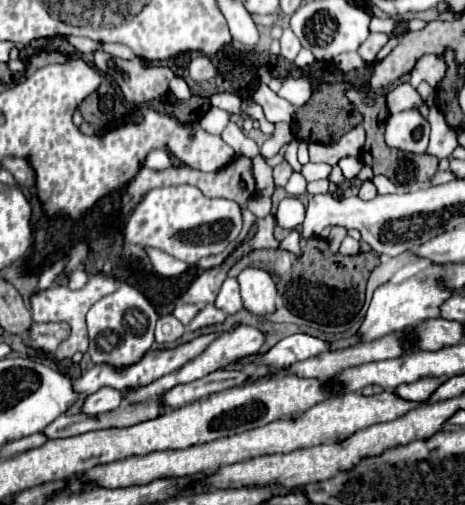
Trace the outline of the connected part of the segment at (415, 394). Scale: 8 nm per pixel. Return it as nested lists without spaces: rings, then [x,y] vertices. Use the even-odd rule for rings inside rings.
[[[444,377],[414,381],[412,385],[400,385],[400,389],[396,389],[396,393],[400,393],[400,397],[410,399],[410,401],[426,401],[430,397],[432,389],[436,389],[436,385],[440,385],[440,381],[444,381]]]

